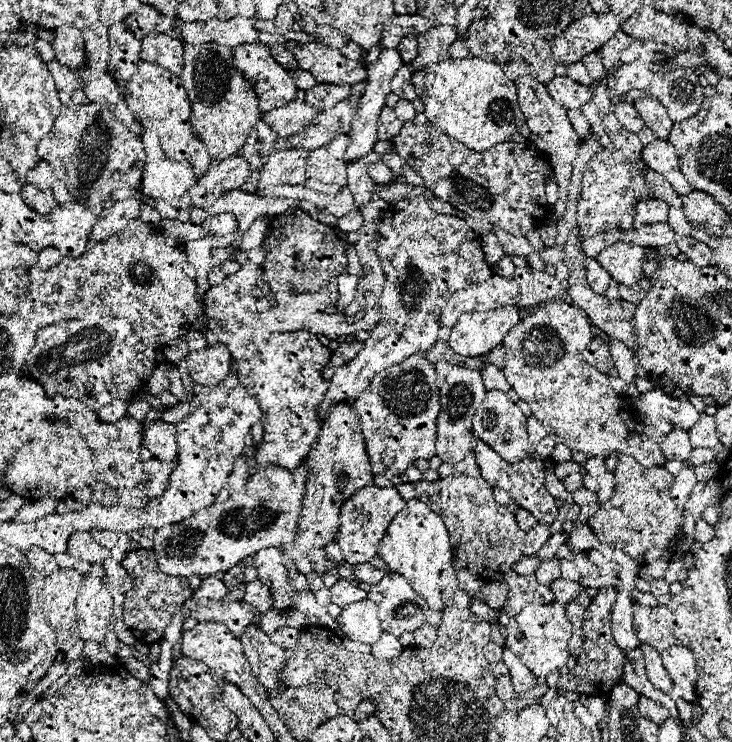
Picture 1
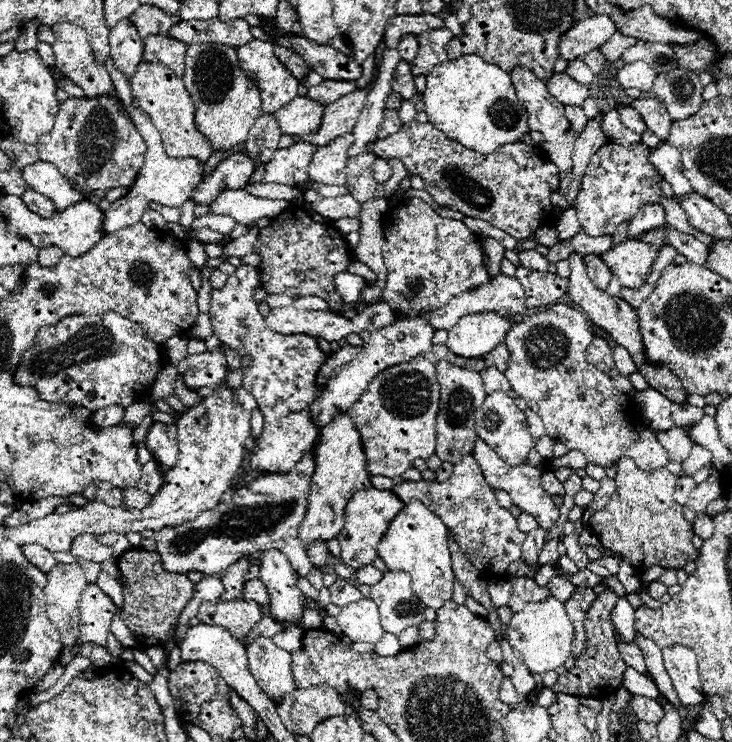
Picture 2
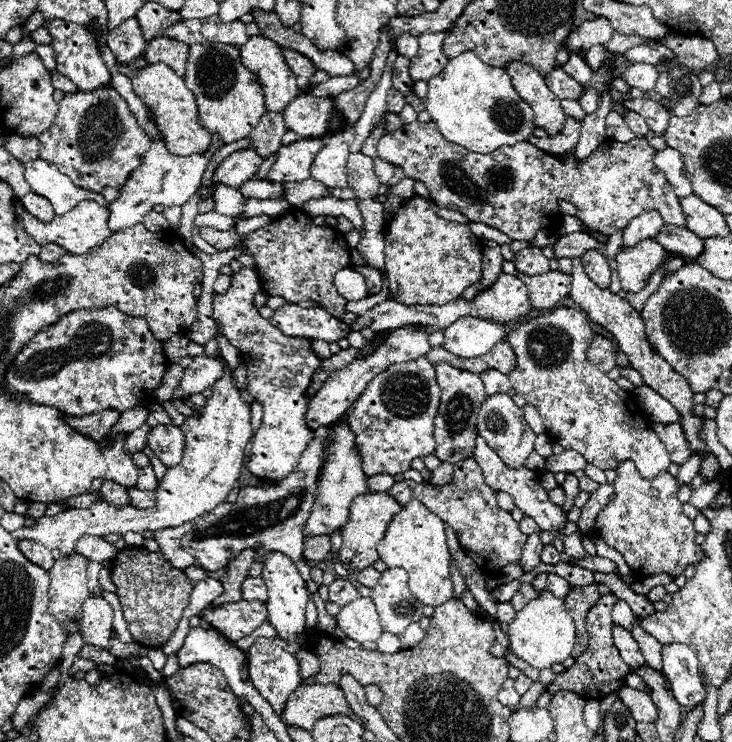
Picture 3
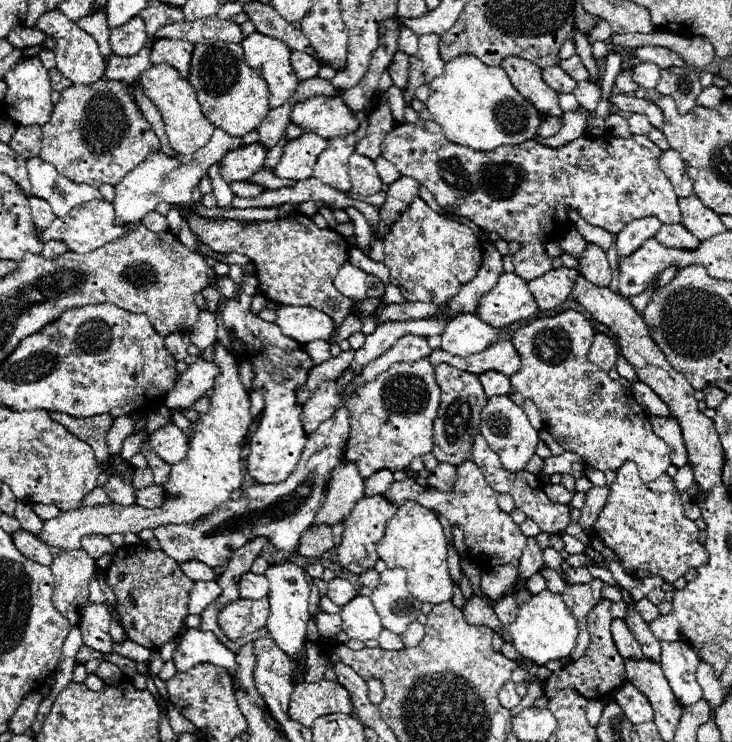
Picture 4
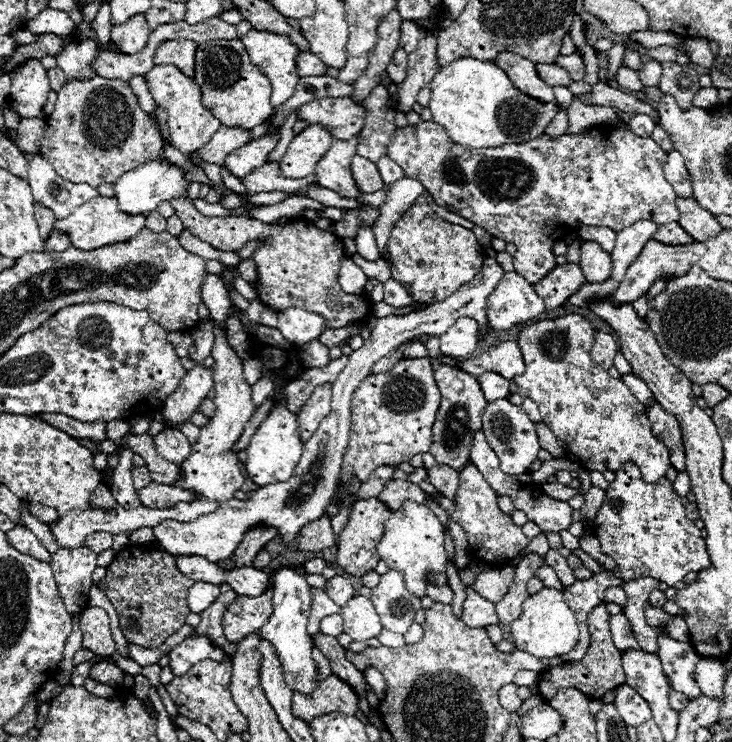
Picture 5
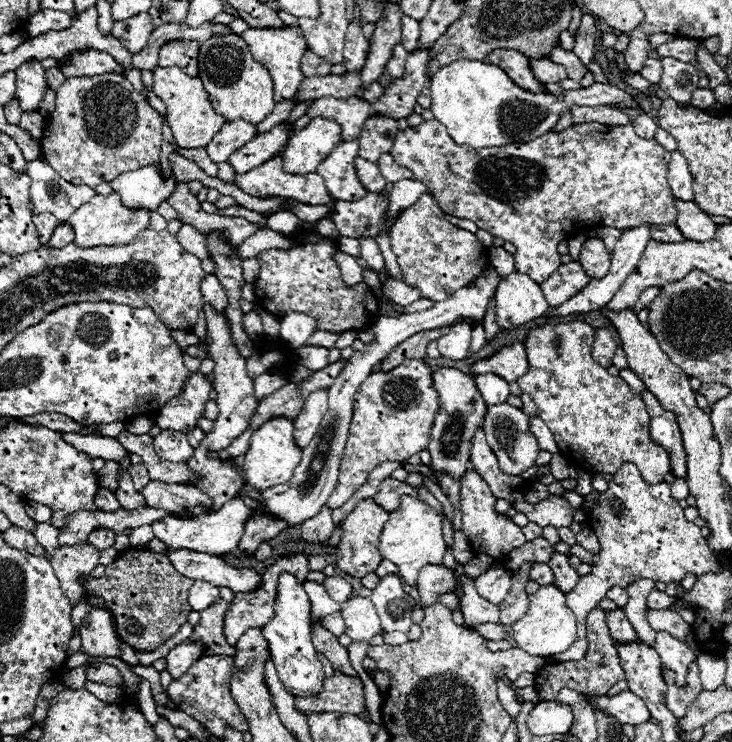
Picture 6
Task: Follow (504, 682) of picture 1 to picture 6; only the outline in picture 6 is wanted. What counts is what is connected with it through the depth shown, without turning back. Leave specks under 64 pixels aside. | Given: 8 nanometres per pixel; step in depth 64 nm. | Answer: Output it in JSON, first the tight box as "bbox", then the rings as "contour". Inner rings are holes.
{"bbox":[497,680,520,718],"contour":[[[497,680],[498,689],[498,700],[500,700],[500,704],[504,706],[504,710],[508,710],[508,714],[512,716],[512,718],[516,718],[518,716],[518,712],[520,712],[520,702],[518,702],[518,696],[516,696],[516,692],[512,690],[512,688],[508,688],[502,680]]]}

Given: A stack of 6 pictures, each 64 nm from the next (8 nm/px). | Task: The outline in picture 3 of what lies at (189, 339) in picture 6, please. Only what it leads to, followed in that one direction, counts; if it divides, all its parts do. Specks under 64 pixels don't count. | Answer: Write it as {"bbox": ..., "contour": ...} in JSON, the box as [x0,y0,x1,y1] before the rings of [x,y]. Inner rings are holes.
{"bbox":[164,334,188,364],"contour":[[[174,334],[164,342],[164,354],[172,364],[178,364],[182,358],[188,356],[186,346],[188,346],[188,338],[184,334]]]}

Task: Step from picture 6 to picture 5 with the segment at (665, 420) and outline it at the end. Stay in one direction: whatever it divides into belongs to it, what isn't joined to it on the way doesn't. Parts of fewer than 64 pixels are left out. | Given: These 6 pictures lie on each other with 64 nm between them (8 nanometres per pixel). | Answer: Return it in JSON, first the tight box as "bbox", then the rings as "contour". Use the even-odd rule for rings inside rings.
{"bbox":[648,404,686,472],"contour":[[[654,404],[652,408],[648,408],[648,418],[652,422],[652,434],[656,438],[660,438],[668,450],[670,450],[670,460],[672,466],[682,472],[686,470],[686,454],[684,454],[684,444],[682,444],[682,432],[678,426],[678,420],[664,412],[658,404]]]}

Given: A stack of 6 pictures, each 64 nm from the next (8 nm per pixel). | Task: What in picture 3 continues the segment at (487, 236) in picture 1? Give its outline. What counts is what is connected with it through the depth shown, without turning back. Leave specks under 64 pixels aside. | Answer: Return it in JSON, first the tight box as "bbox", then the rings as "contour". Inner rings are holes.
{"bbox":[464,240,502,300],"contour":[[[484,240],[482,242],[482,282],[470,286],[464,290],[464,298],[472,300],[480,290],[486,290],[488,286],[492,286],[492,282],[502,274],[502,254],[500,254],[500,244]]]}

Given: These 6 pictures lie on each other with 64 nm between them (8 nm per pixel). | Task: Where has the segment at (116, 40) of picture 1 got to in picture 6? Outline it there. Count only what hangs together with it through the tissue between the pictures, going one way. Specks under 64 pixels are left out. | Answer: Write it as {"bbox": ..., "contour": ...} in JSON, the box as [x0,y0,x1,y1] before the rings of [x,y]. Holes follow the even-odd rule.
{"bbox":[112,14,154,54],"contour":[[[136,14],[136,18],[128,18],[124,22],[114,22],[112,36],[120,38],[122,46],[128,52],[136,54],[148,44],[152,30],[154,30],[154,26],[152,26],[150,16],[148,14]]]}

